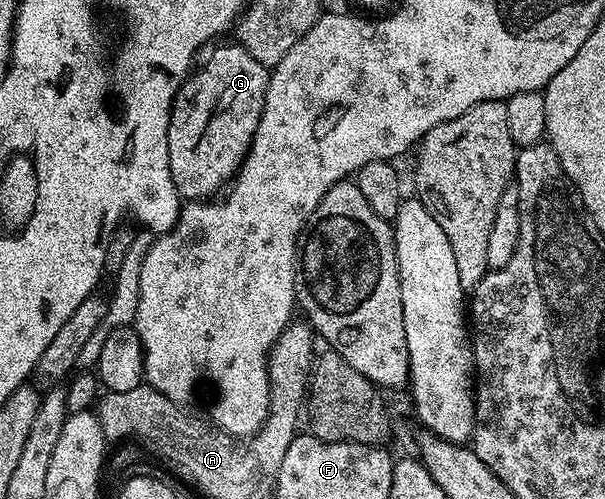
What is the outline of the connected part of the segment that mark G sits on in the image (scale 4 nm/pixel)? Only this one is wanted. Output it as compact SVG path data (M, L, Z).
M231 44L220 46L202 66L199 64L191 72L178 88L174 106L170 108L168 167L172 171L172 183L176 183L176 191L182 199L210 199L223 187L229 186L250 150L254 132L260 123L266 89L270 85L270 73L243 45Z

